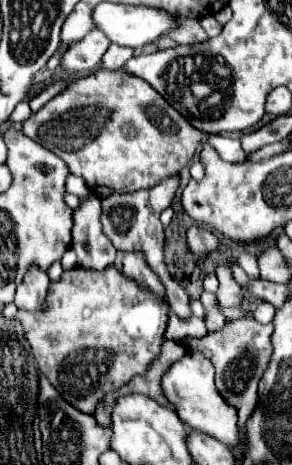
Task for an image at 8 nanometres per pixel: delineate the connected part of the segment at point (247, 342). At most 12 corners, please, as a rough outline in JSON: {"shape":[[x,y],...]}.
{"shape":[[273,322],[225,324],[183,340],[215,366],[219,392],[239,410],[257,406],[273,354]]}

